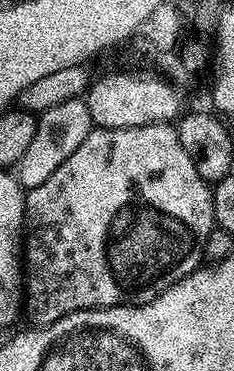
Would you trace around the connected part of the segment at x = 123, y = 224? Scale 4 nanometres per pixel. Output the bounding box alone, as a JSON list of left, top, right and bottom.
[23,123,215,327]

